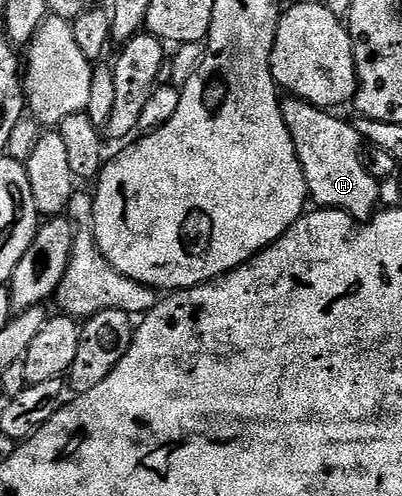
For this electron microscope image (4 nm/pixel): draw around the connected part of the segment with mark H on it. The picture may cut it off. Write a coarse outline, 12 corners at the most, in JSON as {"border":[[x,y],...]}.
{"border":[[281,99],[315,207],[369,222],[379,179],[353,121]]}

